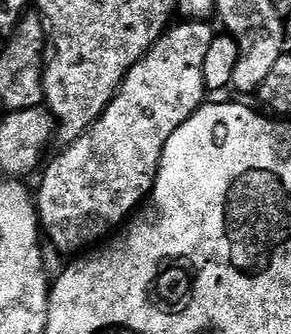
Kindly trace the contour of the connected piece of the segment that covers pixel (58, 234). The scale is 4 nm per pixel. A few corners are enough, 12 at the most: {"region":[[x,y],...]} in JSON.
{"region":[[208,21],[173,24],[34,200],[58,252],[95,246],[152,192],[205,104]]}

